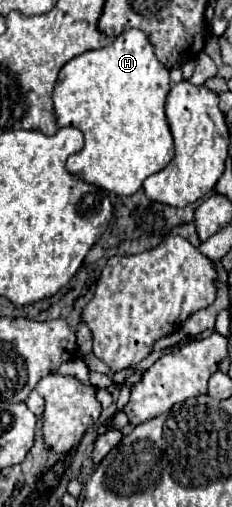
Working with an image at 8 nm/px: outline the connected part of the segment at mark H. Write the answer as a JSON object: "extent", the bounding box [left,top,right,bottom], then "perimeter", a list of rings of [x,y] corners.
{"extent":[54,29,174,193],"perimeter":[[[128,29],[108,47],[70,59],[54,85],[54,115],[58,127],[70,125],[84,133],[84,147],[66,161],[66,169],[80,181],[110,193],[136,193],[146,177],[162,171],[174,157],[174,141],[164,115],[168,91],[168,69],[156,59],[140,29]]]}

